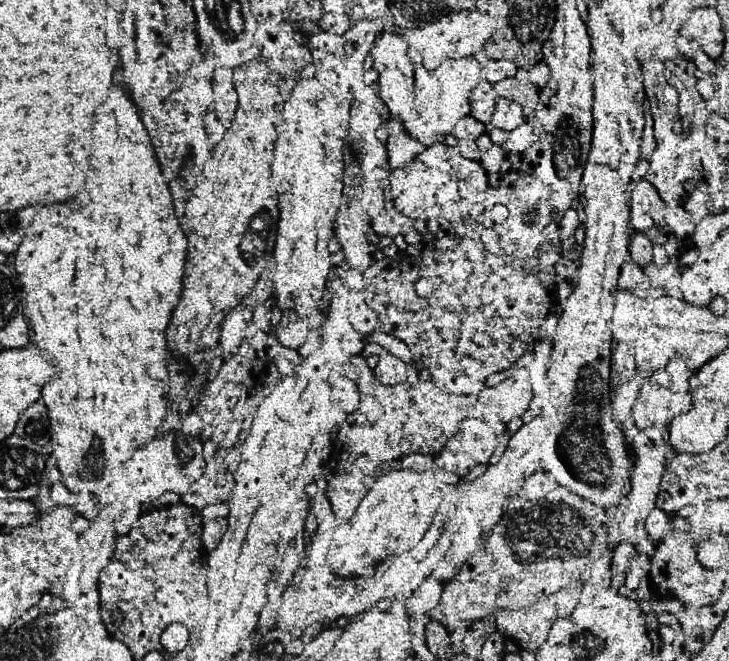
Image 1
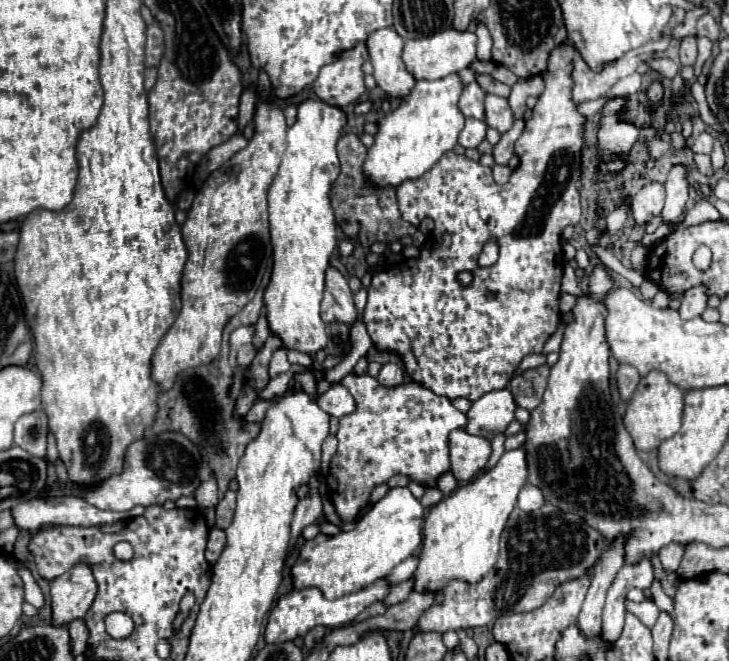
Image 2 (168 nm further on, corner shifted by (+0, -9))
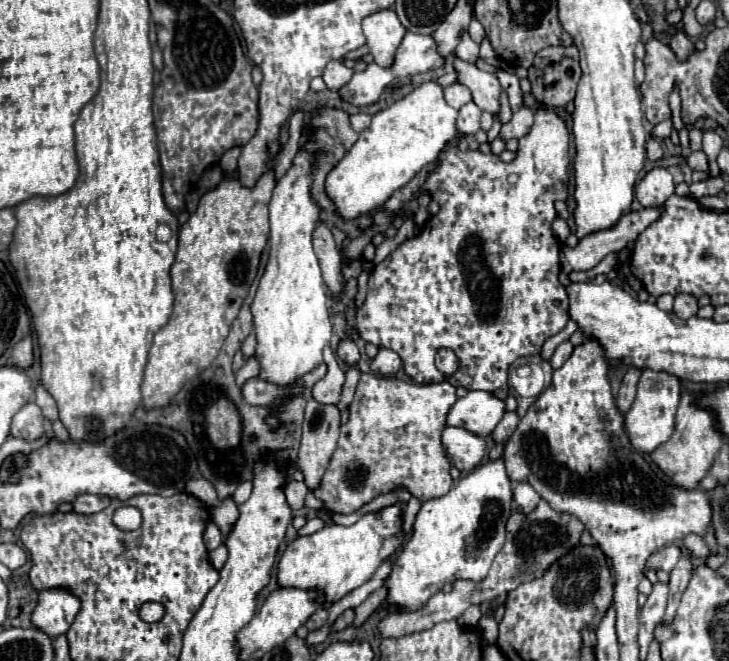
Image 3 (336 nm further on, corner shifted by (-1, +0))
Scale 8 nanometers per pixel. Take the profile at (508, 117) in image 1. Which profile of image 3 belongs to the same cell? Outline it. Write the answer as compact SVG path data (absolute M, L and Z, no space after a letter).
M454 60L454 68L458 72L458 82L468 86L472 92L472 100L480 110L490 114L500 112L500 82L490 74L478 70L474 64L464 64L464 60Z

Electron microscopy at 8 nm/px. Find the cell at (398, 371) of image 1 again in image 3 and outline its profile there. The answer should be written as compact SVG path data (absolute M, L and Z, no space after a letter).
M380 348L378 356L376 356L376 358L372 360L372 364L370 364L372 372L382 374L382 376L394 376L394 374L400 370L400 366L402 366L400 356L398 356L396 352L388 350L388 348Z

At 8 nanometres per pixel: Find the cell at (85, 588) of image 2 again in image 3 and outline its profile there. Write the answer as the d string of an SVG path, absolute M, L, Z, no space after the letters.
M48 588L40 592L38 606L32 612L32 624L54 638L68 632L78 612L78 596L66 588Z

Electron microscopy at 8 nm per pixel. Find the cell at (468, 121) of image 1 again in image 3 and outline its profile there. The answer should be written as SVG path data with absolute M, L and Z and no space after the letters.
M468 102L464 108L460 108L458 122L456 122L458 132L466 134L466 136L476 134L480 130L480 114L482 114L482 110L474 102Z

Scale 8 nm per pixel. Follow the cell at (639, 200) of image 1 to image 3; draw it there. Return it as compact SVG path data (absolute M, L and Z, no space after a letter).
M652 168L636 186L634 194L642 206L660 206L674 192L672 176L666 168Z

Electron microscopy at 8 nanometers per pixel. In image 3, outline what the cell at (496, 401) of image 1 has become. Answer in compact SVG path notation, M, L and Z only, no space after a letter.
M474 390L456 400L452 412L448 412L448 426L468 428L470 432L480 432L480 436L486 438L502 420L504 412L504 400L496 398L490 392Z

